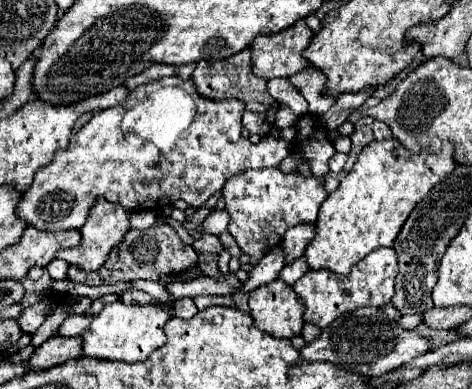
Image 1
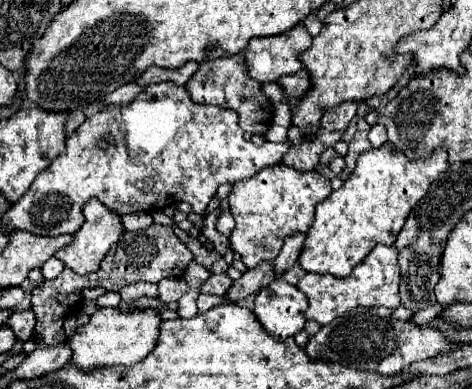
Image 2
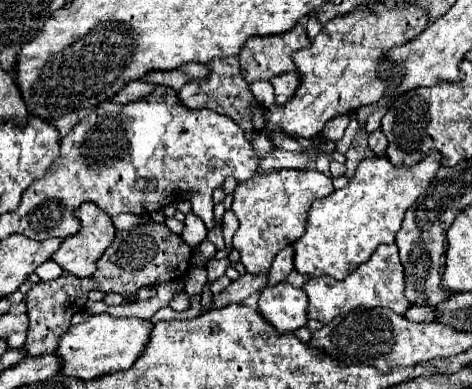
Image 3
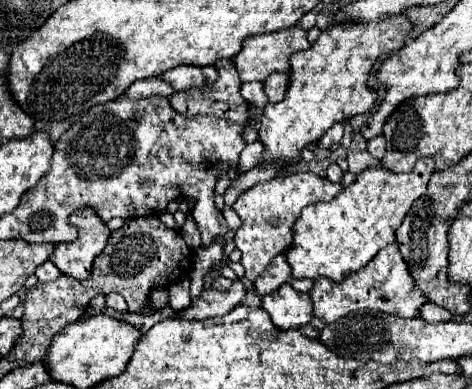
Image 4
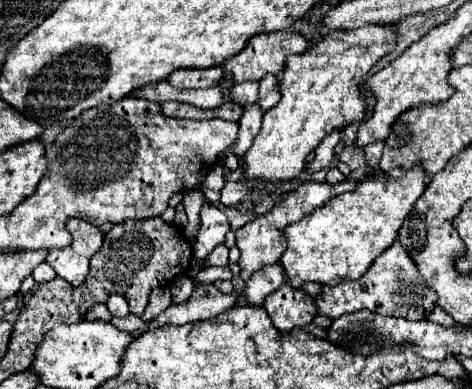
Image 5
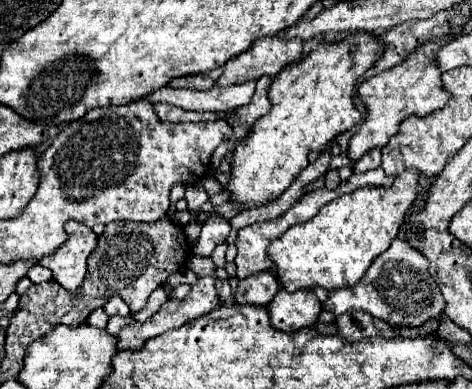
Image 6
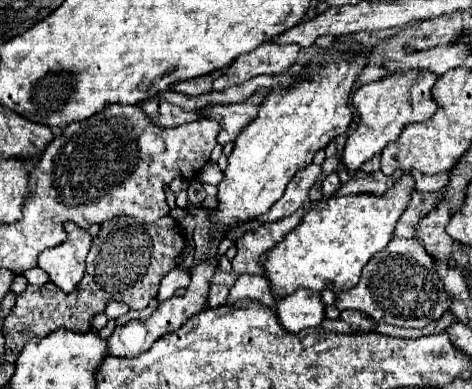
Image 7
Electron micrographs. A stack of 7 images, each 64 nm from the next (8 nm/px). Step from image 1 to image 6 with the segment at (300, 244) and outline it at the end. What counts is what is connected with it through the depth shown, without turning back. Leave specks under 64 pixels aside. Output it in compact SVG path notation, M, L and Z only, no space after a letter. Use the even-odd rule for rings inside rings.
M258 272L258 274L252 274L238 282L234 302L268 306L278 290L280 290L280 286L272 272Z

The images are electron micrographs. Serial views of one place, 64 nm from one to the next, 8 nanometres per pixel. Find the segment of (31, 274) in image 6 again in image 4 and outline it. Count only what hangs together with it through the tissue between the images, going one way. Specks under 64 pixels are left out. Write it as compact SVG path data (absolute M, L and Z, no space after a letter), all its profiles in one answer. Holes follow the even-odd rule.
M48 260L48 262L44 262L44 264L40 264L38 268L36 268L36 278L38 278L38 282L50 282L50 280L56 280L58 276L60 276L60 272L58 272L58 268L56 266L52 266L52 262Z

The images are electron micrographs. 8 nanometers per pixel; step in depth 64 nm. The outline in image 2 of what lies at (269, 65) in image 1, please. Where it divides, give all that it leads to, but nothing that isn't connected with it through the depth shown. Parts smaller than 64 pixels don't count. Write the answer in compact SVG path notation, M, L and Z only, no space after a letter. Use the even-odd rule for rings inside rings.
M302 22L276 36L252 38L244 50L248 74L260 82L274 82L284 74L294 74L302 68L298 54L310 44L312 36Z

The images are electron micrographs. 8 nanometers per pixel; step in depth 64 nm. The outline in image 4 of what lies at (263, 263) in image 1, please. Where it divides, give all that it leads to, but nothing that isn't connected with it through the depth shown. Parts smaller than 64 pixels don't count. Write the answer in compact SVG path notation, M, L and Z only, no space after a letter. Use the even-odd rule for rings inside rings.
M240 280L232 284L230 290L220 292L216 288L204 288L198 298L192 300L192 304L180 312L174 314L174 318L182 320L206 320L214 316L224 316L228 310L238 306L246 296L246 288Z

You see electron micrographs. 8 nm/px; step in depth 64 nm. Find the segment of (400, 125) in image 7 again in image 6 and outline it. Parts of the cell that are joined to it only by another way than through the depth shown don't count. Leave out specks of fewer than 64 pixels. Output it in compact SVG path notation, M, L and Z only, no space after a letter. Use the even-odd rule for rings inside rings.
M438 40L438 42L430 42L426 46L420 46L414 54L410 54L402 64L368 78L366 82L362 82L358 86L358 98L364 102L366 108L366 118L360 124L358 132L350 138L348 144L348 160L352 164L356 164L364 154L368 154L374 148L384 148L384 144L388 144L388 140L392 136L396 136L400 124L408 118L408 116L428 116L434 110L444 108L444 104L448 102L448 92L442 88L442 72L438 70L436 62L434 62L434 50L444 46L446 42Z

